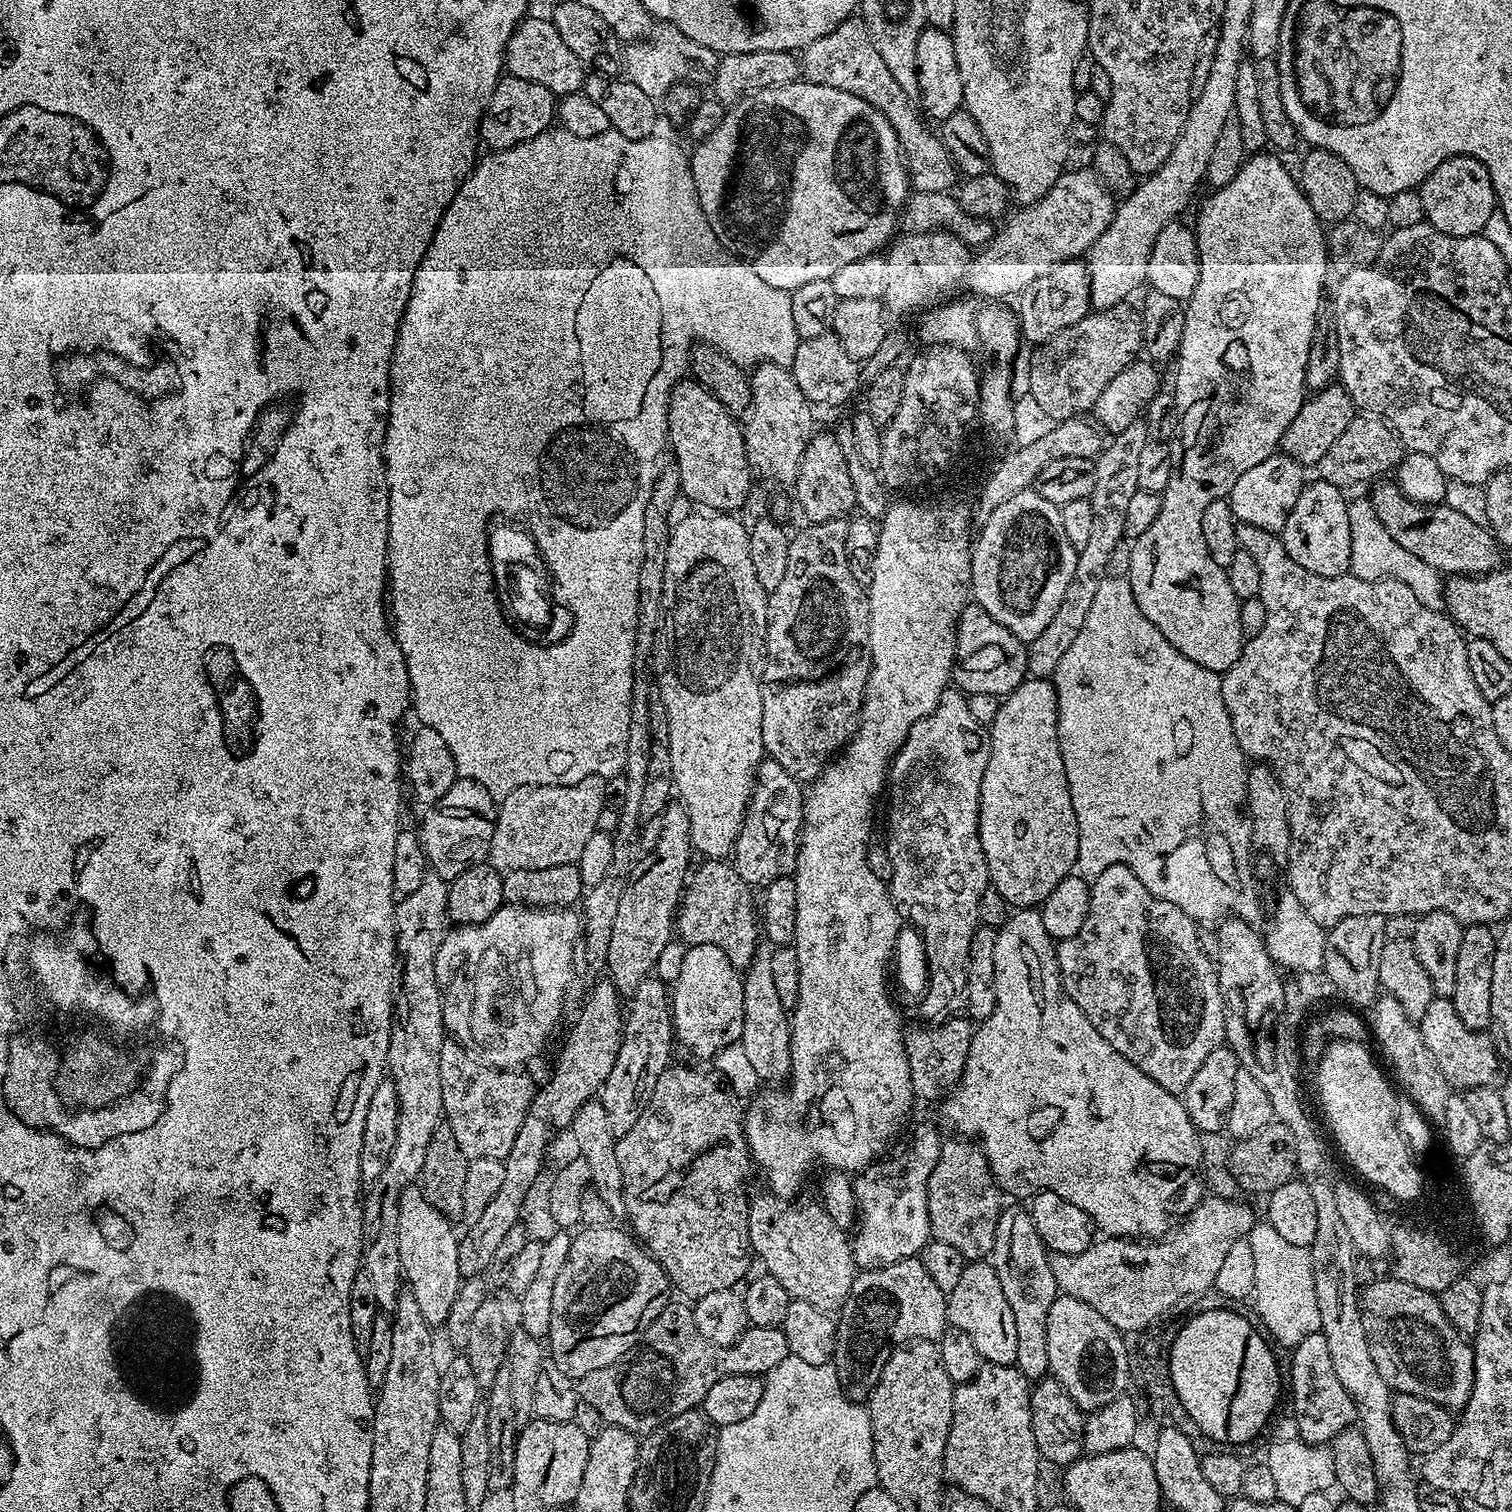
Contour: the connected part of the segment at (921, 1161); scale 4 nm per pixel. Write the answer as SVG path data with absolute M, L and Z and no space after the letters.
M920 1124L901 1152L885 1155L864 1171L855 1173L852 1189L856 1195L858 1223L851 1242L857 1269L871 1270L899 1260L911 1260L928 1243L928 1183L938 1162L941 1143L942 1135L934 1125Z

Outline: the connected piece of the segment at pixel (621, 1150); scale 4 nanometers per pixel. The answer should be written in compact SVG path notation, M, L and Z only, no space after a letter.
M673 1063L662 1074L658 1074L658 1082L654 1082L646 1096L646 1103L638 1122L634 1122L627 1134L622 1134L616 1142L618 1166L622 1166L622 1186L624 1187L624 1216L632 1223L631 1231L638 1237L639 1243L664 1267L671 1287L676 1288L689 1301L700 1300L706 1294L714 1294L714 1290L736 1288L739 1280L748 1275L748 1267L754 1259L750 1242L750 1226L748 1225L748 1206L750 1191L744 1183L748 1180L750 1169L750 1153L744 1137L744 1109L741 1097L734 1094L728 1081L715 1070L707 1072L704 1068L683 1068Z

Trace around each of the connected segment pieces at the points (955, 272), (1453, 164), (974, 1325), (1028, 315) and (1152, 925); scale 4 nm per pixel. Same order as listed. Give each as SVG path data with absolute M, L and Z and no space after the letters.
M908 232L902 236L886 252L888 277L882 297L885 309L896 316L926 307L931 300L939 298L940 292L950 291L956 280L957 284L963 281L970 259L969 253L964 253L967 252L965 245L951 232Z
M1451 156L1442 161L1437 168L1420 183L1419 194L1422 210L1427 223L1432 224L1442 234L1451 236L1475 236L1483 233L1490 214L1497 211L1496 192L1492 189L1492 179L1482 162L1473 156Z
M974 1260L965 1263L962 1278L954 1290L946 1293L948 1301L948 1323L964 1331L978 1346L981 1361L990 1364L1015 1365L1018 1358L1018 1337L1014 1334L1014 1314L1002 1294L998 1274L988 1260Z
M1083 259L1063 260L1061 264L1055 264L1042 278L1034 278L1026 290L1022 290L1018 297L1018 303L1014 311L1016 319L1020 322L1020 334L1029 345L1035 346L1046 342L1058 330L1066 330L1066 326L1074 326L1087 316L1090 311L1090 274L1088 265Z
M1115 864L1106 866L1106 870L1102 870L1102 874L1098 874L1095 880L1091 881L1090 910L1086 914L1086 922L1082 922L1082 930L1078 930L1078 934L1074 934L1074 938L1061 940L1056 944L1060 981L1064 983L1064 992L1074 1002L1078 1002L1078 1010L1082 1010L1082 1014L1086 1014L1086 1018L1090 1018L1090 1022L1094 1022L1094 1030L1098 1030L1098 1034L1102 1034L1102 1038L1106 1038L1106 1042L1110 1042L1110 1046L1114 1046L1114 1050L1118 1050L1118 1054L1122 1054L1122 1058L1126 1058L1131 1064L1138 1066L1138 1070L1142 1070L1142 1074L1146 1074L1146 1078L1154 1078L1154 1082L1158 1082L1158 1086L1162 1086L1162 1090L1170 1090L1177 1094L1183 1094L1186 1086L1190 1086L1190 1078L1194 1078L1198 1066L1202 1066L1202 1062L1206 1062L1210 1050L1221 1047L1225 1043L1224 1003L1220 993L1216 965L1213 957L1208 956L1202 950L1202 946L1198 942L1199 933L1200 928L1197 921L1182 914L1182 910L1178 910L1178 906L1174 906L1174 902L1166 902L1162 898L1150 894L1150 890L1146 890L1146 886L1142 886L1142 878L1138 878L1138 874L1134 874L1134 870L1130 870L1130 866Z

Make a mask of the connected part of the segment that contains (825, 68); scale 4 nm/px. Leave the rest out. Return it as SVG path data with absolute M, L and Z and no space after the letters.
M863 19L841 20L834 26L834 30L814 38L814 42L807 44L799 53L798 59L801 77L807 83L830 86L834 90L846 90L846 94L854 94L870 102L874 110L886 116L890 126L896 131L908 169L908 183L915 191L948 192L957 187L956 163L950 158L939 135L933 129L932 132L928 129L929 121L918 111L913 97L908 96L902 86L898 86L894 74L890 74L886 62L882 62L882 54L878 54L878 46L874 46Z

